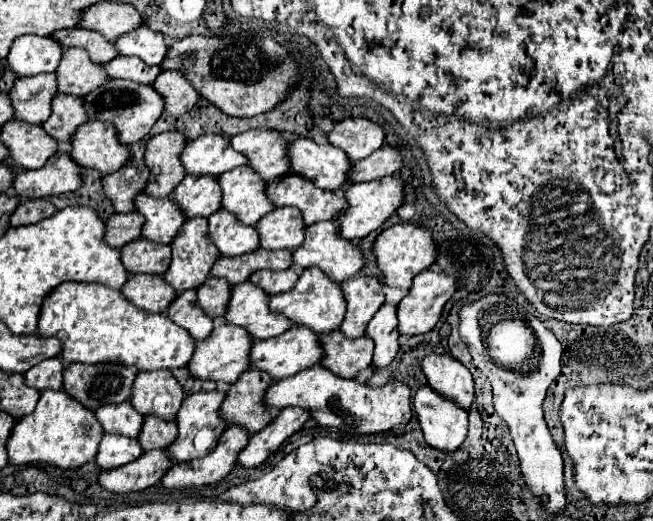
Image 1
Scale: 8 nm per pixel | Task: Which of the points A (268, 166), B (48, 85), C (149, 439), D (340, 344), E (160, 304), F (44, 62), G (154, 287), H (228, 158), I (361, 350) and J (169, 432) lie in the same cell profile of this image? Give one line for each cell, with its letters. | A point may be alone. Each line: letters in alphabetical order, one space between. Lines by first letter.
A
B
C J
D I
E G
F
H

